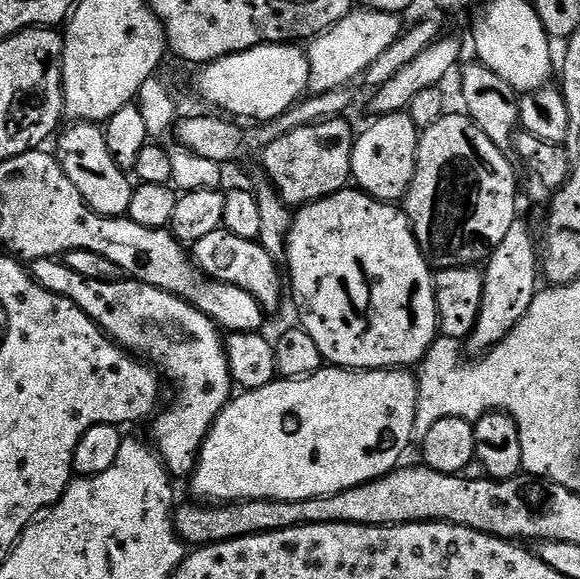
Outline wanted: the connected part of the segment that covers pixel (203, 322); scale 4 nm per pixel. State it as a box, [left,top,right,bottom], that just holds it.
[29,258,233,479]

